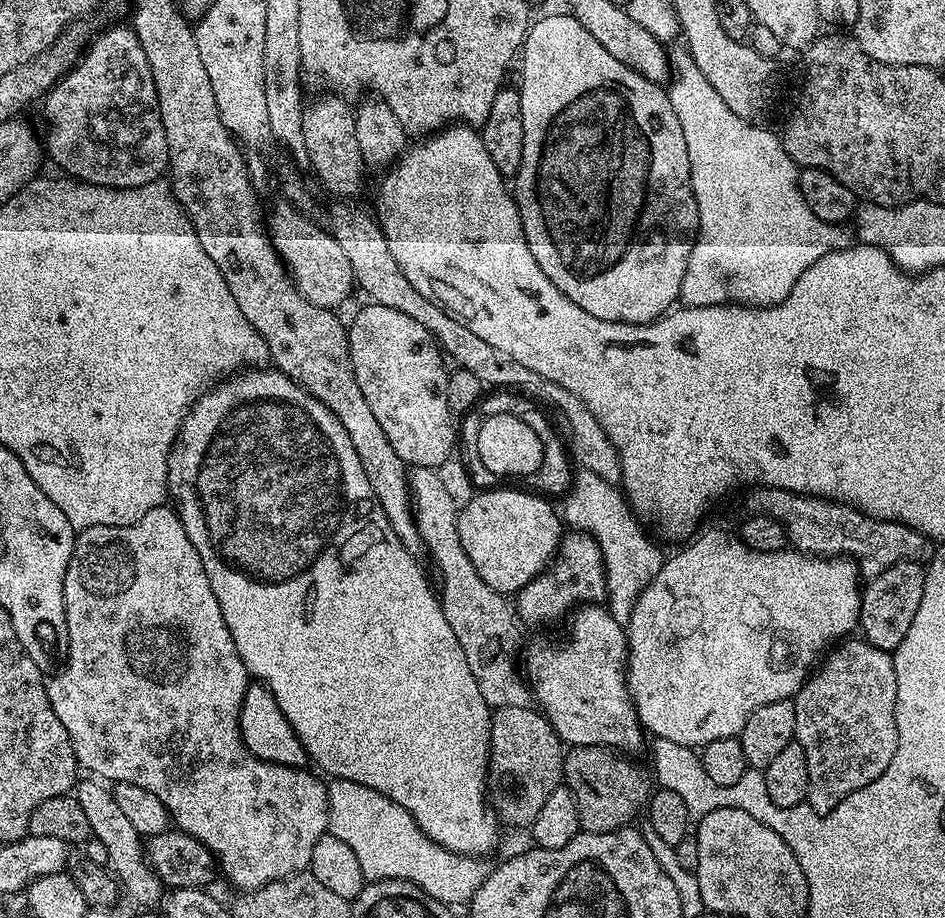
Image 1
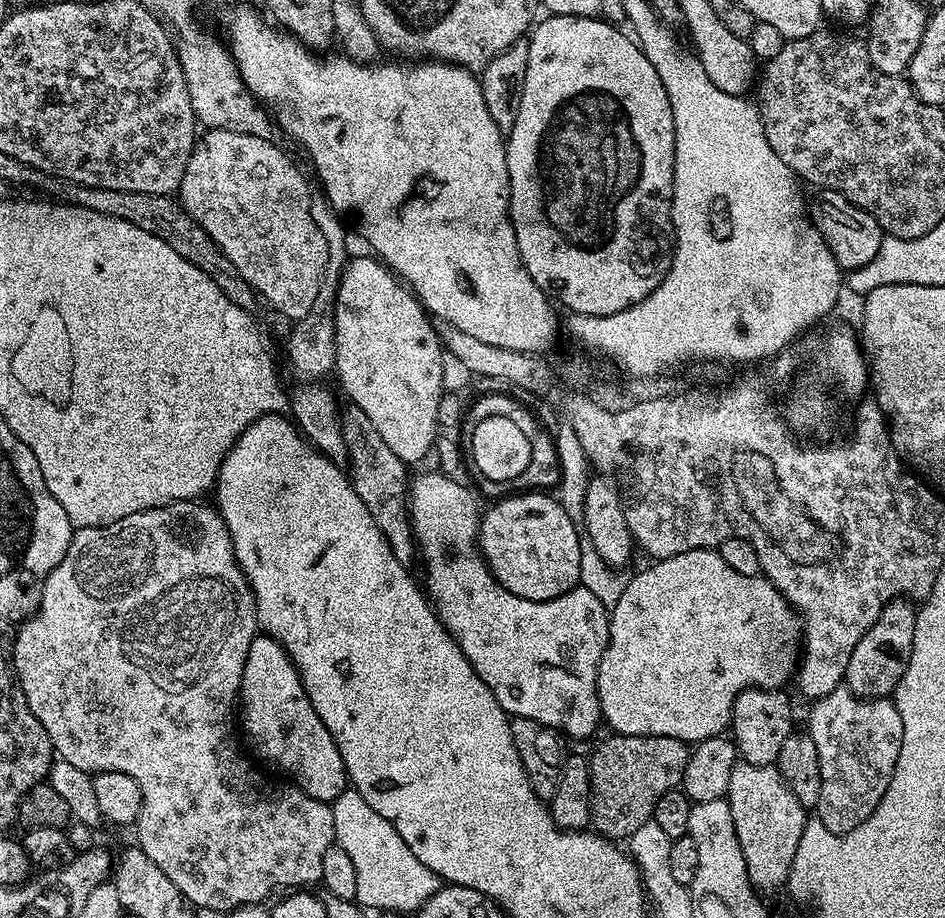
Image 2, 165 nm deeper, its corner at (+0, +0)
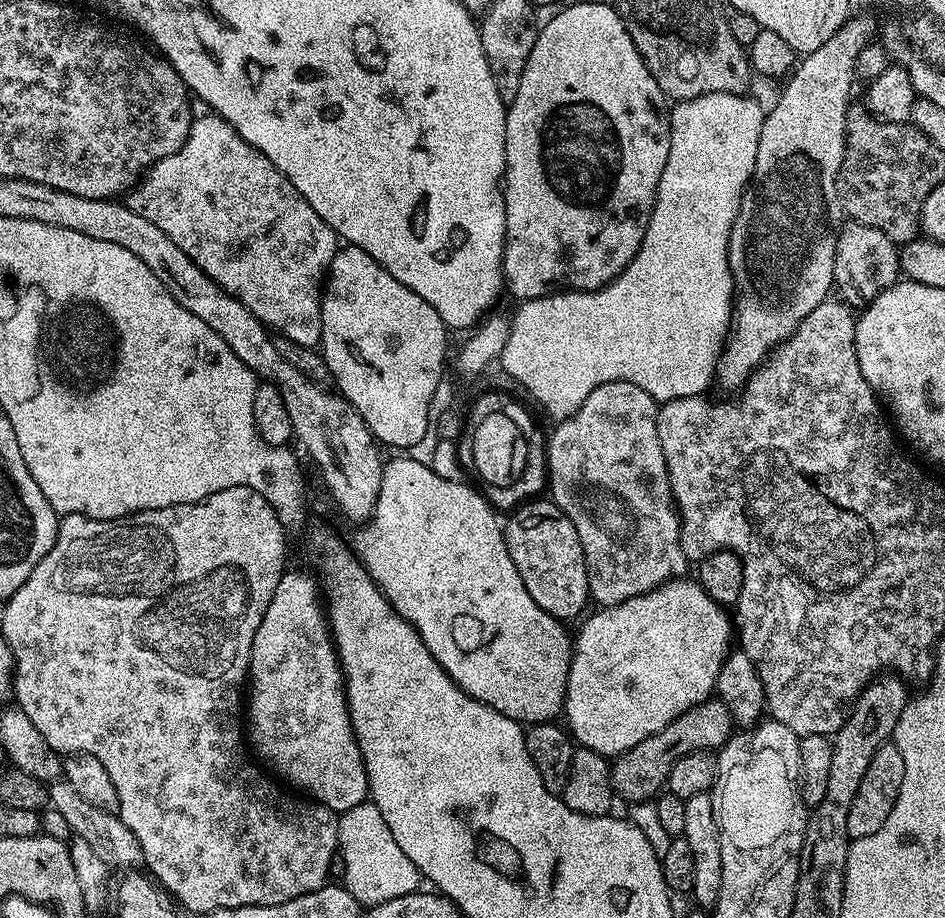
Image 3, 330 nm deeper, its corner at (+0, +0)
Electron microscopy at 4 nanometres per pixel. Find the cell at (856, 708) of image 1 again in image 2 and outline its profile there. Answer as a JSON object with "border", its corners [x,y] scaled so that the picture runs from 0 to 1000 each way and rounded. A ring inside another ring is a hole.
{"border":[[[896,747],[878,752],[878,756],[858,764],[856,771],[859,772],[855,776],[853,796],[857,804],[861,804],[866,834],[870,834],[870,865],[866,865],[861,885],[868,888],[865,889],[867,897],[872,898],[878,908],[894,911],[925,887],[929,874],[933,874],[933,865],[938,865],[938,856],[942,856],[954,817],[954,778],[950,778],[947,761],[916,763],[913,758],[906,758]]]}

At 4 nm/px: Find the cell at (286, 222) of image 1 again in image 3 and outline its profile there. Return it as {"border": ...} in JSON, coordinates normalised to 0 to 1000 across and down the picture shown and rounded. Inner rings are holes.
{"border":[[[228,124],[206,127],[195,158],[184,168],[162,179],[134,210],[133,221],[143,233],[150,233],[156,241],[163,242],[163,245],[167,246],[172,254],[178,255],[181,263],[194,272],[231,313],[237,314],[244,322],[250,322],[256,329],[256,333],[260,333],[260,338],[265,338],[265,342],[269,342],[278,351],[280,357],[302,366],[307,373],[315,373],[315,377],[334,379],[338,376],[341,368],[339,325],[347,300],[347,291],[351,289],[351,283],[358,273],[358,258],[349,246],[345,246],[345,242],[341,242],[341,237],[337,237],[337,233],[332,233],[332,224],[328,224],[328,220],[324,220],[324,216],[320,216],[320,211],[315,211],[315,207],[311,207],[311,203],[305,197],[303,190],[298,190],[298,185],[294,185],[290,181],[290,176],[286,176],[286,172],[281,172],[281,168],[269,163],[269,159],[265,159],[265,155],[257,153],[248,142],[248,137],[243,137]]]}

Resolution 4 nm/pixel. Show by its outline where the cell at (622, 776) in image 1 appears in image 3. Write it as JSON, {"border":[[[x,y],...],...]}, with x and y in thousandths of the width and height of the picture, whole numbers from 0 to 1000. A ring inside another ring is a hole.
{"border":[[[750,760],[739,769],[728,771],[726,778],[713,782],[709,791],[675,808],[675,813],[667,813],[667,817],[657,819],[647,829],[649,864],[663,874],[689,873],[706,855],[709,839],[717,826],[731,819],[761,817],[769,810],[776,797],[777,785],[765,763]]]}

